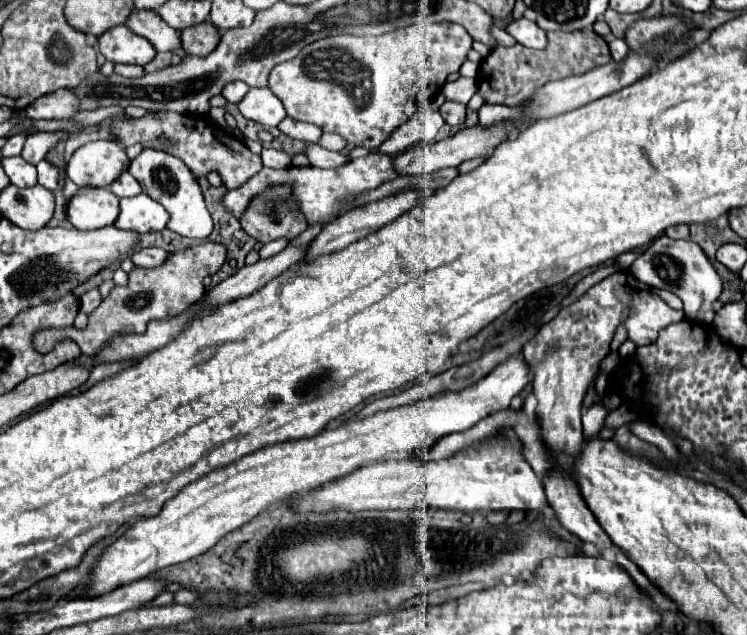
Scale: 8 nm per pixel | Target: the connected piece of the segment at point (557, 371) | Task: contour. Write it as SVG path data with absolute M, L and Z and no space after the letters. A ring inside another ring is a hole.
M617 271L593 285L577 303L561 309L547 325L543 325L533 339L523 345L523 357L533 371L533 389L539 401L535 413L543 427L543 437L549 447L561 455L557 459L569 465L573 455L581 451L583 425L581 409L587 389L601 371L601 361L609 355L609 345L619 325L625 325L627 337L635 345L649 345L657 341L657 333L673 323L685 319L683 311L671 309L653 287L637 281L629 271Z

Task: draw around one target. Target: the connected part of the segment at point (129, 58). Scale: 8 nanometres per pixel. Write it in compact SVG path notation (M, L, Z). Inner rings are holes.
M117 25L105 31L99 37L99 49L105 59L113 63L147 65L157 55L157 51L153 51L153 43L141 35L135 35L125 25Z

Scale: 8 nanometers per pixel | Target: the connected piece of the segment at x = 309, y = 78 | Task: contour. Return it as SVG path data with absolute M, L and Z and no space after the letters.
M415 23L379 37L325 37L301 49L297 57L279 63L269 75L269 89L281 99L291 119L313 123L323 133L337 133L349 145L377 149L395 127L403 125L417 111L417 97L423 89L433 85L433 91L437 91L449 73L459 71L471 43L469 33L457 23Z

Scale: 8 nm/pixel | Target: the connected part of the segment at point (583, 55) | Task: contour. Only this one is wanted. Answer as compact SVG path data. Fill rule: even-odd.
M553 31L547 35L549 45L543 51L521 47L519 43L513 47L497 47L493 49L479 67L481 81L479 93L485 97L485 103L499 103L507 107L519 107L525 105L539 87L549 83L551 77L561 79L575 73L585 73L597 65L605 65L611 61L609 47L603 37L599 37L595 31Z

